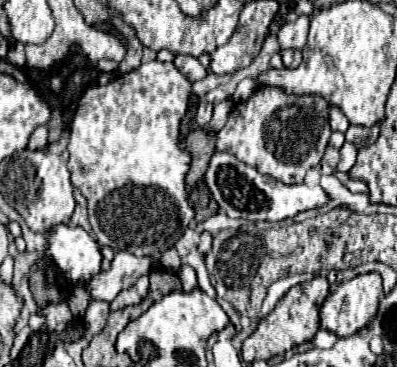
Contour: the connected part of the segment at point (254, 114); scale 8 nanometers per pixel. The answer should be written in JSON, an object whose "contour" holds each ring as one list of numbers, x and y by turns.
{"contour":[[259,85,247,101,233,105,225,127,217,133,217,149,233,153,263,175,293,185,301,183,305,173,323,159,331,133,329,103,323,97,293,95,281,87]]}

